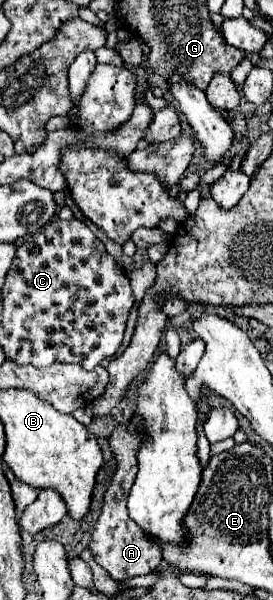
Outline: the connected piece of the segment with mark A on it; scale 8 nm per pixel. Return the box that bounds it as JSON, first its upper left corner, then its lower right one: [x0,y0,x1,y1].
[90,425,162,581]

